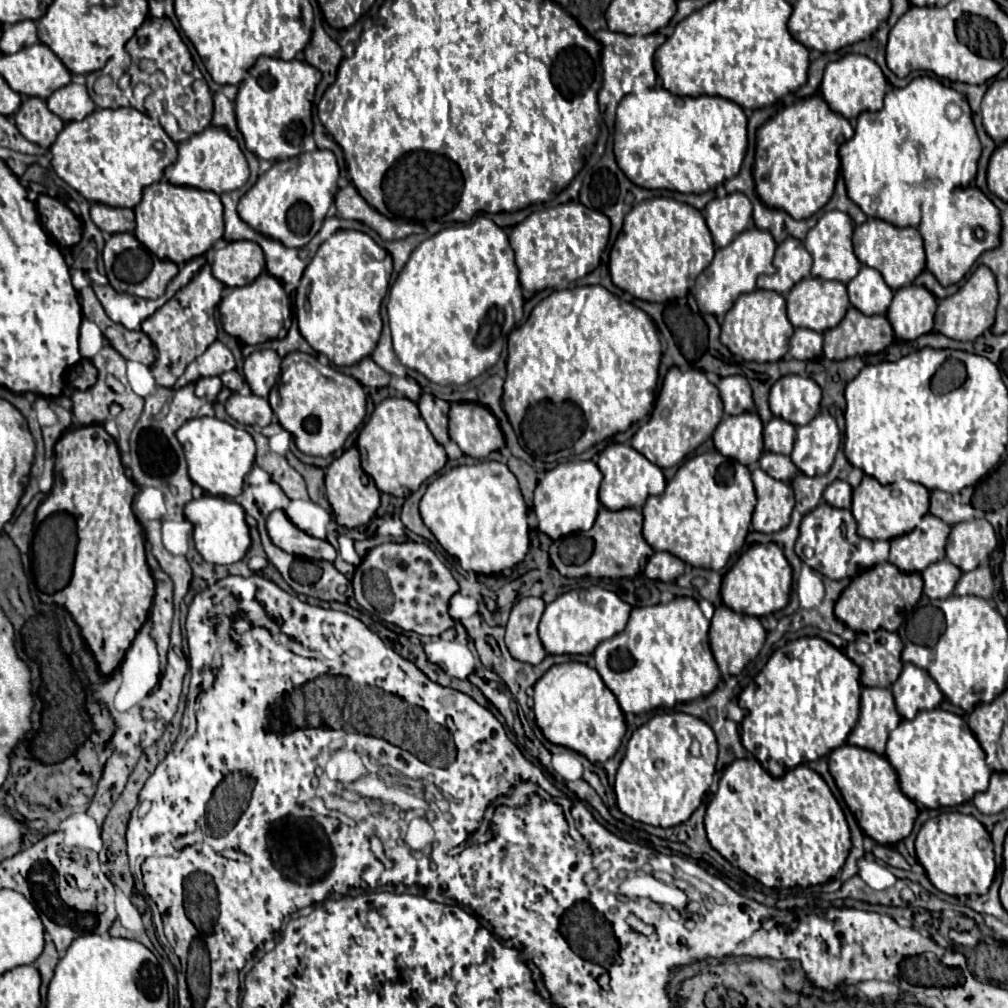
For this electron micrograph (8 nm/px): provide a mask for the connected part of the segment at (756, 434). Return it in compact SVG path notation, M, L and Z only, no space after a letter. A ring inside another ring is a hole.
M754 412L724 416L714 432L714 446L722 456L734 458L744 466L758 462L764 450L760 416Z

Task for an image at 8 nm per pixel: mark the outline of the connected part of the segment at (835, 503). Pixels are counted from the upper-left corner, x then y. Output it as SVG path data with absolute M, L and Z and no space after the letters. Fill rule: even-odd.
M844 480L832 482L824 490L824 502L830 504L832 508L850 508L850 504L852 504L852 486Z

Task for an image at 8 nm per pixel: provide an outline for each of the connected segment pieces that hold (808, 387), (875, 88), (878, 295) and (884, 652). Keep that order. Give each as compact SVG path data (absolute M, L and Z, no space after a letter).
M782 376L770 390L770 410L774 416L794 424L808 424L820 408L820 386L804 376Z
M848 54L842 60L830 62L826 66L824 78L820 84L820 96L830 106L832 112L850 120L862 112L880 110L882 100L884 100L884 92L886 92L886 84L888 82L886 82L880 66L876 66L876 62L872 62L870 58L864 58L860 54Z
M862 266L858 276L852 278L846 288L850 304L864 316L886 314L894 296L894 292L886 286L882 274L878 270L872 270L870 266Z
M876 630L872 634L858 634L844 652L860 666L862 686L890 688L900 676L902 642L896 632Z

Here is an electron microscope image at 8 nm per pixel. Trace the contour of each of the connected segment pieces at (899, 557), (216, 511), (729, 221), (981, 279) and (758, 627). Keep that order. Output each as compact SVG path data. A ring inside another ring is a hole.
M926 514L910 534L890 540L890 562L904 574L922 572L928 564L944 560L950 526Z
M204 494L198 500L190 500L184 508L186 520L194 526L194 542L196 550L200 556L210 562L210 564L234 564L244 558L246 550L250 548L250 534L248 534L248 524L244 520L244 510L240 504L228 498L220 496L210 496Z
M740 192L728 194L726 198L716 198L702 210L706 224L712 232L714 246L728 246L740 232L744 232L752 218L752 204Z
M978 266L976 272L966 280L966 284L954 294L944 300L938 300L938 316L942 322L934 322L934 332L940 332L952 340L976 340L988 330L988 316L994 320L998 304L998 290L992 272L986 266Z
M718 606L714 610L712 622L710 622L710 648L722 674L730 674L730 676L740 674L742 668L758 656L764 644L764 638L766 638L766 630L756 616L738 614L726 606Z

